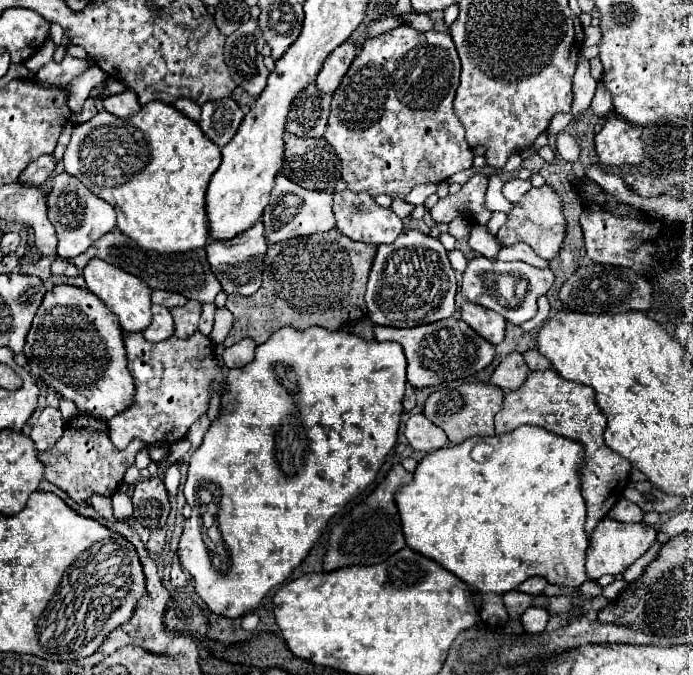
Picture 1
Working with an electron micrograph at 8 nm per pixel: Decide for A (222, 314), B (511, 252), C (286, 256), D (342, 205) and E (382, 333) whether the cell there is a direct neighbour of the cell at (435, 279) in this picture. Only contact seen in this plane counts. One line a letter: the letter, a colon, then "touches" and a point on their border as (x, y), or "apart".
A: apart
B: apart
C: touches (364, 298)
D: touches (392, 241)
E: touches (413, 326)

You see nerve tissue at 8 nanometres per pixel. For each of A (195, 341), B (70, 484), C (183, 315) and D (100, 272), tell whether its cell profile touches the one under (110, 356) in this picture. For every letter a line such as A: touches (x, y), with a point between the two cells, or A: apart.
A: touches (131, 377)
B: touches (93, 416)
C: apart
D: touches (106, 306)

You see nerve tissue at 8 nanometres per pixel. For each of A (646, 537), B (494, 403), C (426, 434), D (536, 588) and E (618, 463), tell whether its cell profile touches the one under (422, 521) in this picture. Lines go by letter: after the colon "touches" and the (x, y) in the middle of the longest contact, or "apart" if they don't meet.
A: touches (584, 558)
B: touches (472, 437)
C: touches (437, 450)
D: touches (530, 577)
E: touches (579, 466)

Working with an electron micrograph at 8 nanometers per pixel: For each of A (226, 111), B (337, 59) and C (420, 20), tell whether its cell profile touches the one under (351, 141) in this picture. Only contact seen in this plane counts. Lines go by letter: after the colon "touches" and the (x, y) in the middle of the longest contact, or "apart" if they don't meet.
A: apart
B: touches (345, 73)
C: touches (416, 29)

